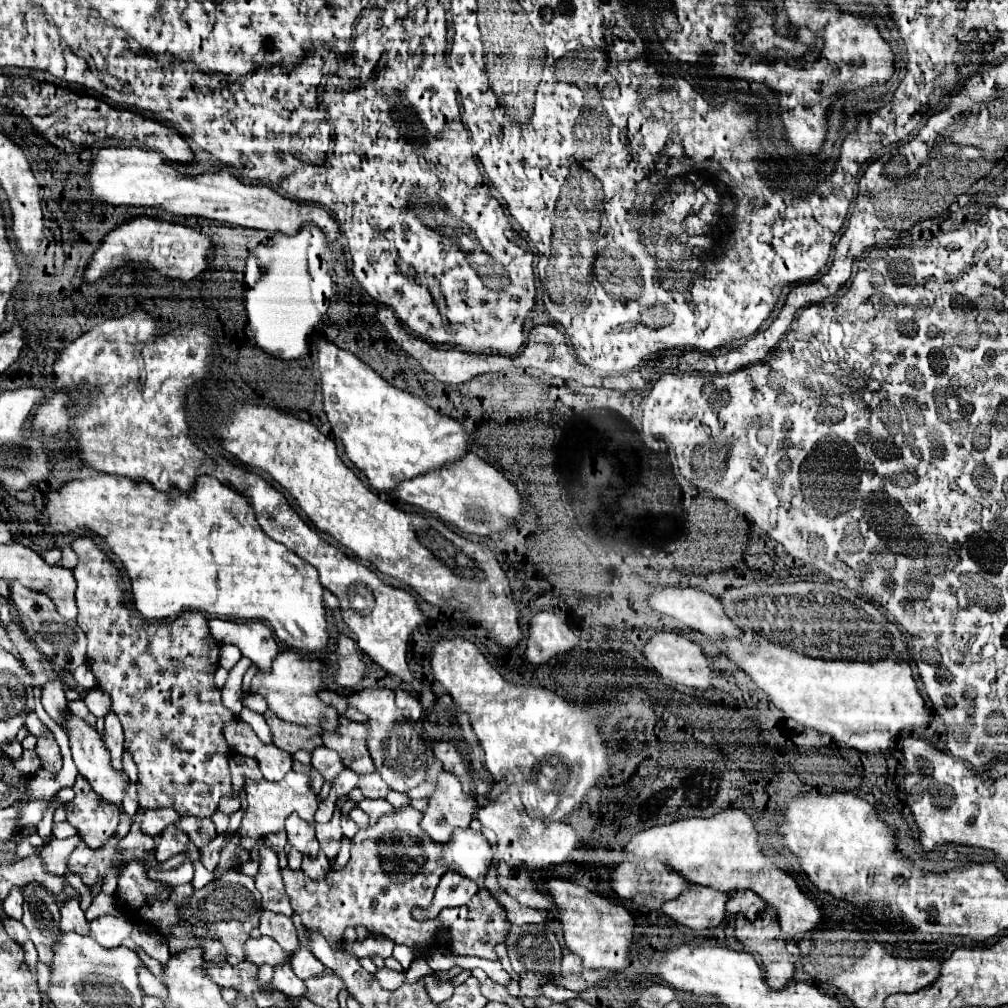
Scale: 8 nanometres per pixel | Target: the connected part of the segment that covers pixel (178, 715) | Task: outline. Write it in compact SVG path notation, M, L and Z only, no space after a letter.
M77 537L71 547L79 557L73 573L77 581L77 625L87 635L87 665L99 689L111 697L113 711L125 729L125 747L133 753L139 769L139 805L143 809L171 807L179 815L211 817L217 811L219 799L233 793L229 775L231 749L221 729L235 717L223 707L221 693L213 687L213 675L219 665L219 643L209 633L207 617L191 613L191 625L181 627L181 631L171 631L169 625L153 627L141 615L131 613L123 575L91 537Z

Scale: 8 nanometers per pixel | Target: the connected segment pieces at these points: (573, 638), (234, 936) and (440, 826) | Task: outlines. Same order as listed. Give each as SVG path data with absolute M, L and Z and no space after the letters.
M541 611L531 619L531 635L527 641L527 661L533 667L547 665L553 657L565 655L579 645L579 637L555 613Z
M217 921L209 925L209 929L225 945L229 963L239 963L245 957L245 951L241 949L241 941L239 941L243 937L243 927L245 923L239 923L239 921Z
M439 773L435 785L437 789L429 795L429 803L423 809L421 827L435 843L441 843L449 841L453 829L469 827L473 813L479 807L473 797L461 791L461 783L453 773Z

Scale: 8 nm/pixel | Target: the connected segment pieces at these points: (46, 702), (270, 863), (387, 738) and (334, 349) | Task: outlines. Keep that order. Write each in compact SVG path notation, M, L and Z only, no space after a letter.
M51 679L43 685L43 695L41 695L41 703L43 703L43 709L47 711L49 717L53 717L63 729L63 719L65 715L61 713L65 707L67 707L67 699L65 699L65 689L63 689L63 683L59 679Z
M259 849L259 871L255 875L255 887L261 893L261 909L269 909L283 915L293 915L289 899L285 897L285 887L281 885L281 867L273 849Z
M367 687L355 693L345 695L347 703L351 707L357 707L361 713L365 713L369 719L369 737L367 737L367 749L371 753L371 759L381 773L383 781L389 785L389 789L405 793L417 785L423 783L425 773L429 765L433 763L433 751L429 745L415 733L415 723L389 723L389 719L411 719L403 709L395 705L395 695L387 687Z
M325 337L317 339L319 351L319 373L321 373L321 391L323 391L323 409L331 423L331 431L341 439L349 461L365 473L369 485L377 491L389 491L393 485L399 485L405 479L421 475L425 471L439 469L447 461L455 461L461 453L467 451L467 435L463 427L451 417L439 415L419 397L401 391L377 375L369 365L365 365L353 353L339 349L335 343Z

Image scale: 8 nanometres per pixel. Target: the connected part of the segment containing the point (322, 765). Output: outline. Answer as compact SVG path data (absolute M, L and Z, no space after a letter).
M317 747L311 753L311 765L323 775L325 781L333 781L345 769L345 765L341 765L341 759L337 757L337 753L333 753L327 747Z

